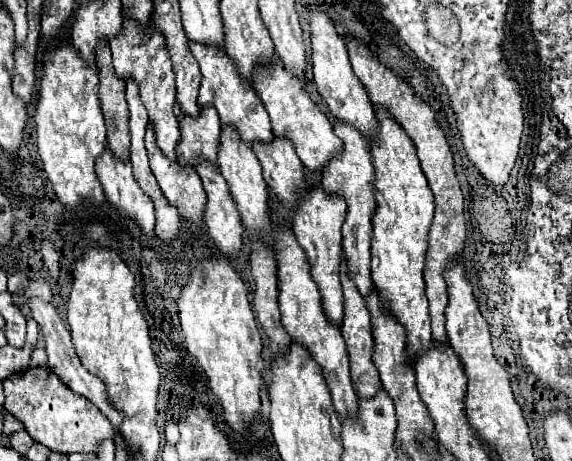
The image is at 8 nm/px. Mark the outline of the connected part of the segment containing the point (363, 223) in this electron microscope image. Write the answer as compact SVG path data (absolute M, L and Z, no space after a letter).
M335 120L333 130L343 140L343 150L327 162L327 166L323 170L323 176L321 176L321 184L323 184L323 188L327 192L339 194L347 202L347 218L343 222L343 248L345 248L345 256L347 256L349 278L353 278L353 282L357 284L359 292L363 296L367 296L371 286L373 286L371 270L369 270L369 262L371 262L369 248L371 248L371 236L373 236L371 216L373 216L373 210L375 210L373 164L371 164L371 158L369 158L369 142L349 122Z

